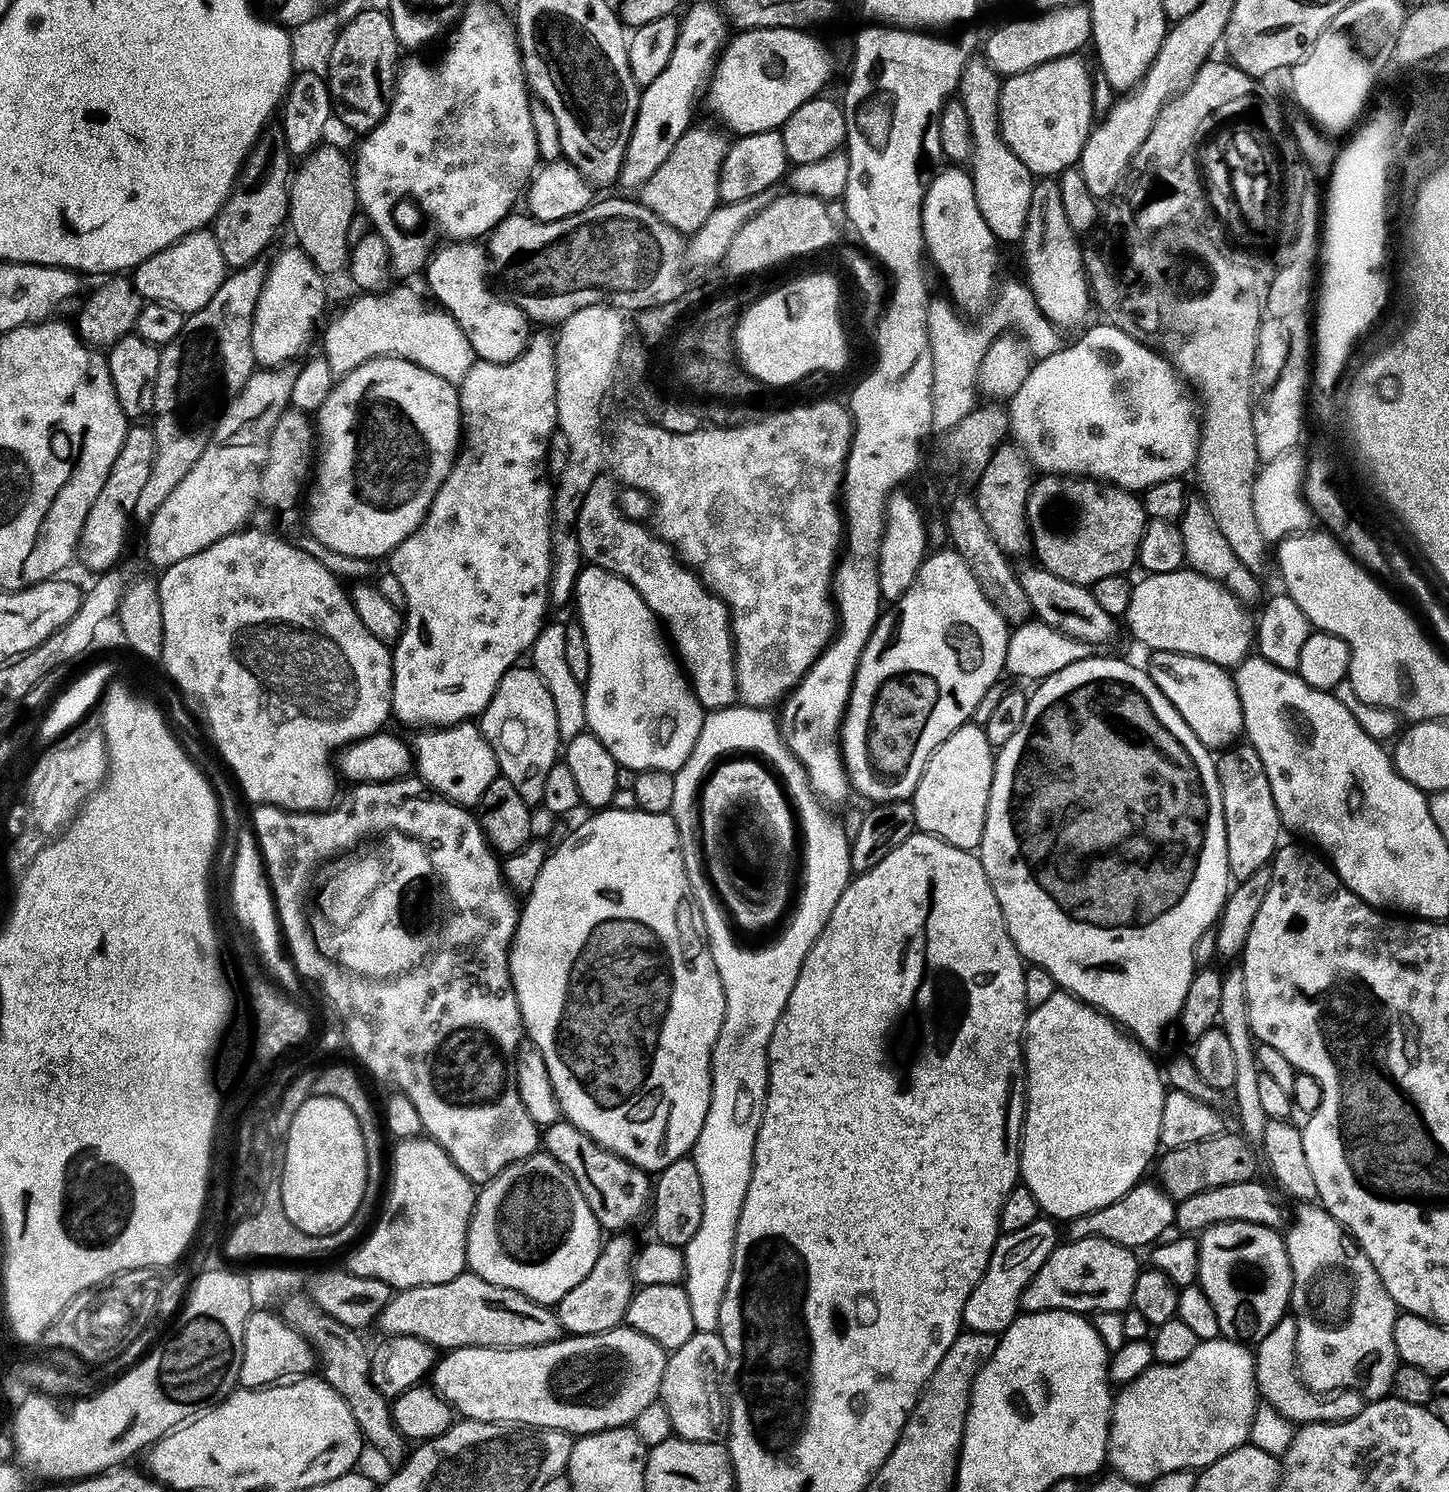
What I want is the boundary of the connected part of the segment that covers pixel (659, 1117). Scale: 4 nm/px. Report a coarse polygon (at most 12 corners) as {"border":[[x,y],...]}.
{"border":[[666,812],[547,853],[508,969],[560,1116],[658,1174],[724,991]]}

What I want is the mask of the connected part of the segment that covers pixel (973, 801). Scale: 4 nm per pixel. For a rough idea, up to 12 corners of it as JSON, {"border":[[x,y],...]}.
{"border":[[969,722],[932,751],[917,829],[979,849],[995,765]]}

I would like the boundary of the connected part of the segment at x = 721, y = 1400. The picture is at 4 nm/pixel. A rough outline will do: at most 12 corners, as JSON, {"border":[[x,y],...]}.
{"border":[[696,1331],[668,1356],[659,1399],[675,1435],[720,1442],[728,1351]]}

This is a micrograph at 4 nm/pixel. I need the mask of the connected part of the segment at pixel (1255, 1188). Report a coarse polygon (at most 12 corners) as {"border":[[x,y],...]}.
{"border":[[1253,1178],[1176,1204],[1184,1234],[1226,1222],[1283,1229],[1277,1193]]}

